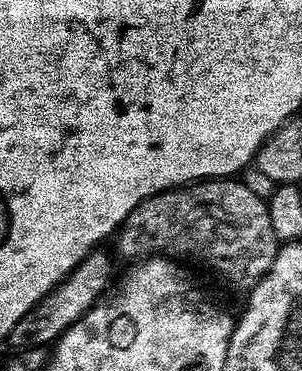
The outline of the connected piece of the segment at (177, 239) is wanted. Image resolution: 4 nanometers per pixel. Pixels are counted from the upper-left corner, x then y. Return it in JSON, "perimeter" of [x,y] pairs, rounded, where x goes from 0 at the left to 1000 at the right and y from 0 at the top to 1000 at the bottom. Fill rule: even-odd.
{"perimeter":[[[725,480],[715,485],[659,485],[639,496],[623,496],[596,507],[563,507],[553,518],[533,518],[513,528],[497,528],[477,544],[464,544],[464,555],[450,555],[450,566],[437,566],[437,577],[404,601],[404,612],[384,628],[384,650],[391,647],[391,679],[417,698],[417,706],[454,706],[487,695],[560,695],[579,706],[606,706],[603,701],[632,701],[642,712],[672,712],[682,722],[699,722],[715,741],[735,755],[752,755],[775,776],[805,776],[825,782],[841,768],[858,765],[874,739],[887,739],[887,728],[901,717],[901,706],[914,695],[927,666],[927,650],[914,642],[914,620],[901,620],[901,588],[887,588],[887,547],[864,528],[834,523],[821,504],[801,496],[788,480]]]}

